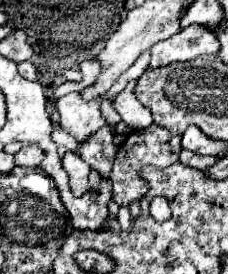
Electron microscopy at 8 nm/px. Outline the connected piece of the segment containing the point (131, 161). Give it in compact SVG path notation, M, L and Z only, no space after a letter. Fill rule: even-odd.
M155 123L149 125L147 129L137 129L137 131L129 133L125 143L117 151L113 171L111 171L113 201L123 207L129 207L133 201L139 201L147 191L147 183L143 183L143 179L139 179L139 167L143 167L147 163L157 165L157 167L169 167L179 161L179 153L181 153L181 135L163 131L163 127L159 127Z

